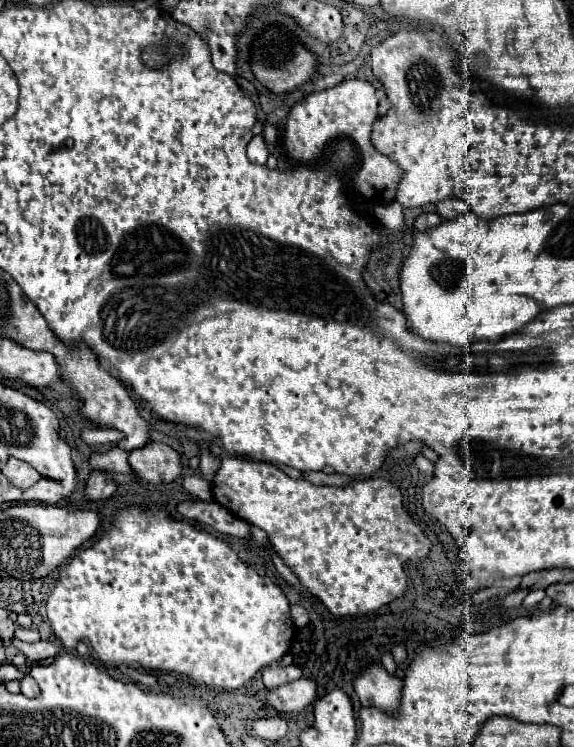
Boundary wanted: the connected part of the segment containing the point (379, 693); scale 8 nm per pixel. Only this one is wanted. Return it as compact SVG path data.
M382 666L366 668L354 682L354 690L362 706L376 706L386 714L398 714L402 698L402 680L390 676Z

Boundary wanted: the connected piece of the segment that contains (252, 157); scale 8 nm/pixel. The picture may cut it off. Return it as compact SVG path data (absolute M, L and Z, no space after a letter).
M254 136L248 144L248 160L254 162L254 164L260 164L264 166L266 160L268 160L268 148L266 148L266 142L262 136Z

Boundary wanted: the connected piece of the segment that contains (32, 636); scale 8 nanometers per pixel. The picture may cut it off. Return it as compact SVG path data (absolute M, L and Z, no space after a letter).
M17 628L15 631L16 638L21 641L28 643L35 643L40 640L40 634L37 630L33 628Z

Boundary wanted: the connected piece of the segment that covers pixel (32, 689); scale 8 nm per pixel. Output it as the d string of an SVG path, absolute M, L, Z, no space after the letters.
M26 674L26 676L20 680L20 688L22 688L22 694L28 696L28 698L38 698L38 696L40 696L40 688L38 688L36 680L34 680L30 674Z

